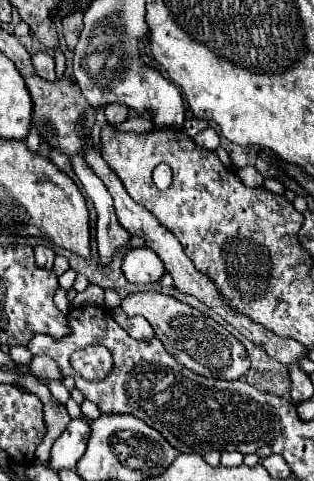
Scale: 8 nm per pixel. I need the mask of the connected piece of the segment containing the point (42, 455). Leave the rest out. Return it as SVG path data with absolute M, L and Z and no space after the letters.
M23 374L23 376L21 376L21 386L19 386L19 388L29 390L29 392L35 392L35 394L41 398L41 402L43 402L43 414L45 414L47 434L45 434L43 442L39 444L39 448L37 448L37 452L35 452L35 458L37 458L41 464L47 464L51 446L53 446L53 442L63 434L63 430L65 430L65 426L69 424L71 416L69 416L67 408L53 398L51 390L49 390L45 384L41 384L41 382L37 382L35 378L31 378L31 374Z

